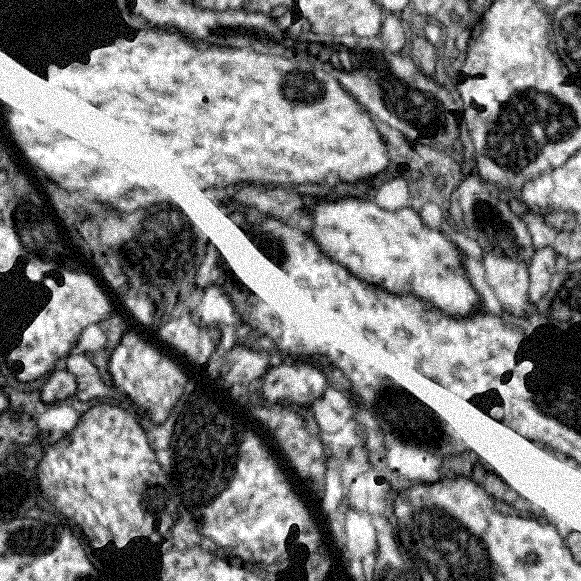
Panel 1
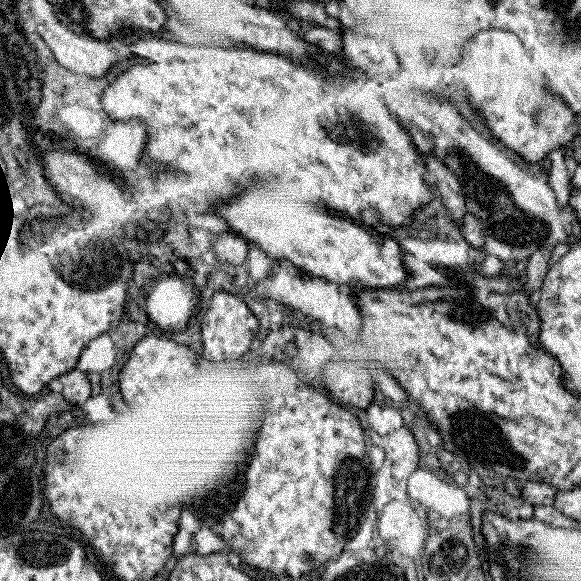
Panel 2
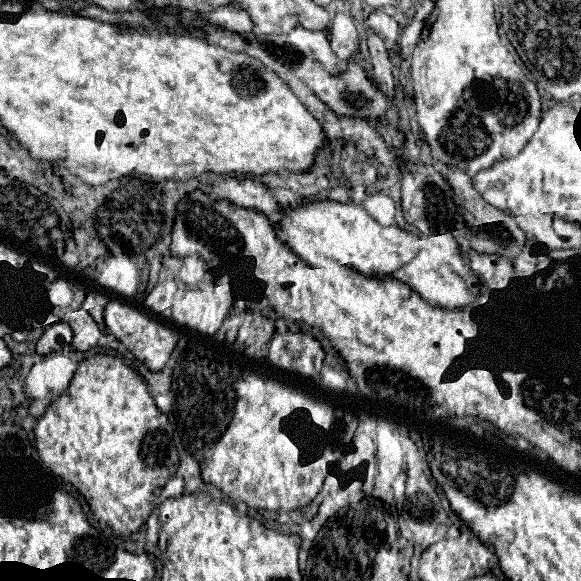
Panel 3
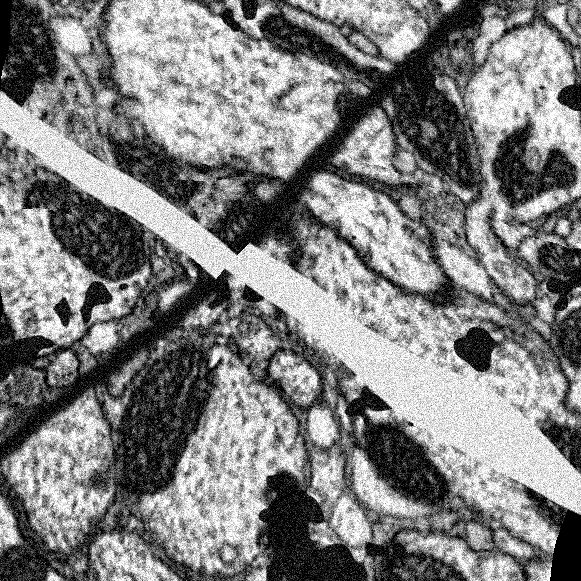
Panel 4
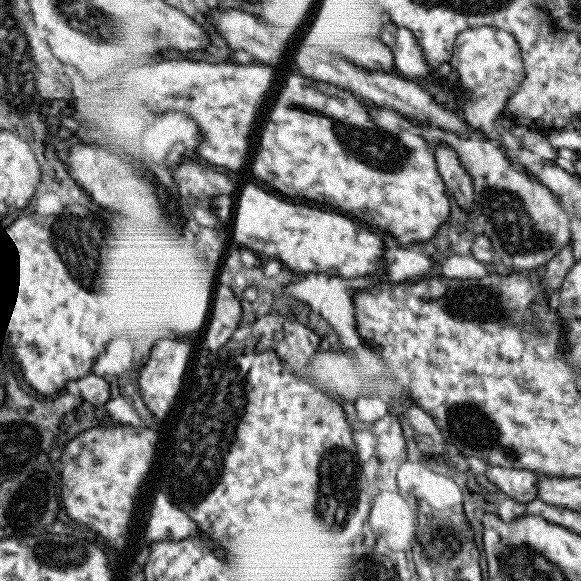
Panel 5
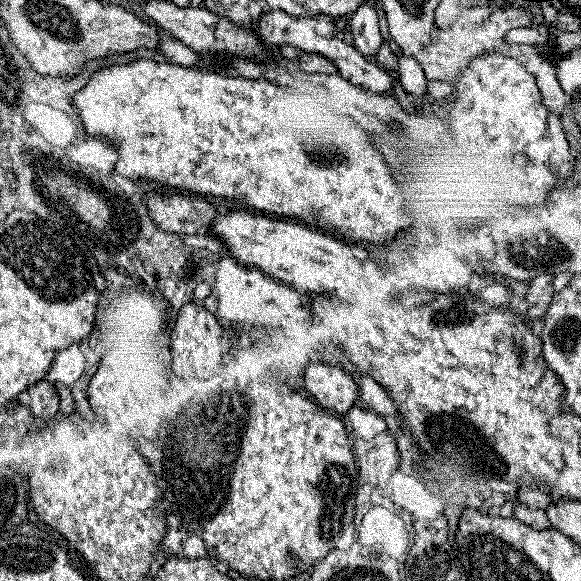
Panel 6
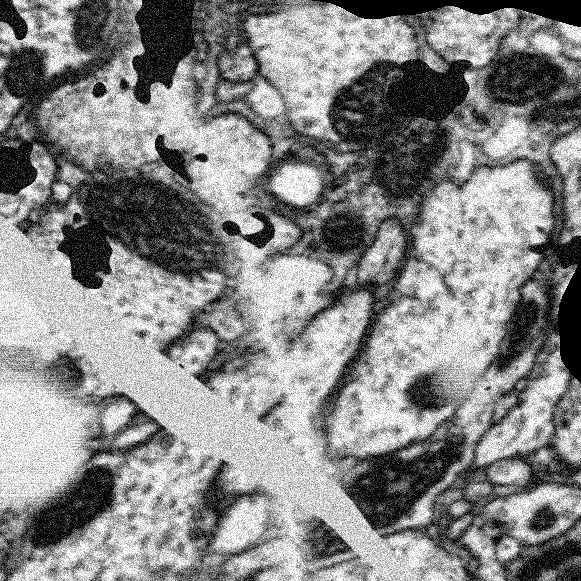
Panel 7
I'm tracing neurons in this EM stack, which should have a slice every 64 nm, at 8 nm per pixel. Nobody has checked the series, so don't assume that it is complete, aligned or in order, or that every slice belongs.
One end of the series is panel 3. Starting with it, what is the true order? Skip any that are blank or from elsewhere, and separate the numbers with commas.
3, 1, 4, 7, 6, 2, 5

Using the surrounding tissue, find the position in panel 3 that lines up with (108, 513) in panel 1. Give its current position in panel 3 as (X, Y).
(106, 469)

